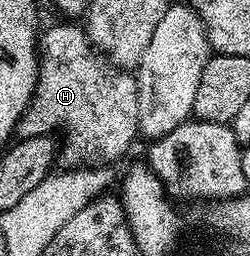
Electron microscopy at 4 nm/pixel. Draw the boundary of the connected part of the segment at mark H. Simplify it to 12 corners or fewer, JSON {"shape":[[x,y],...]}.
{"shape":[[86,31],[42,33],[18,135],[67,124],[64,169],[119,160],[140,135],[139,86]]}

